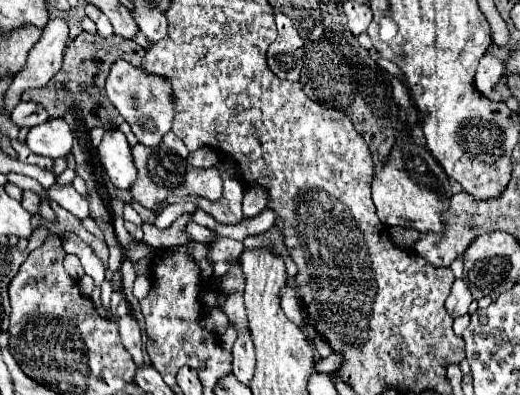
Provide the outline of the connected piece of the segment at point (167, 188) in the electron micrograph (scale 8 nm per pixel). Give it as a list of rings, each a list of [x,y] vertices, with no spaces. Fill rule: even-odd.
[[[135,144],[133,146],[133,162],[135,168],[139,170],[139,180],[135,182],[135,188],[131,188],[131,196],[133,200],[137,200],[141,206],[149,208],[149,210],[159,210],[161,206],[165,206],[167,196],[187,196],[187,194],[195,194],[195,196],[203,196],[211,202],[217,202],[223,194],[223,178],[219,174],[219,168],[195,168],[189,162],[185,162],[185,158],[177,156],[173,150],[169,150],[167,146],[143,146],[143,144]]]

